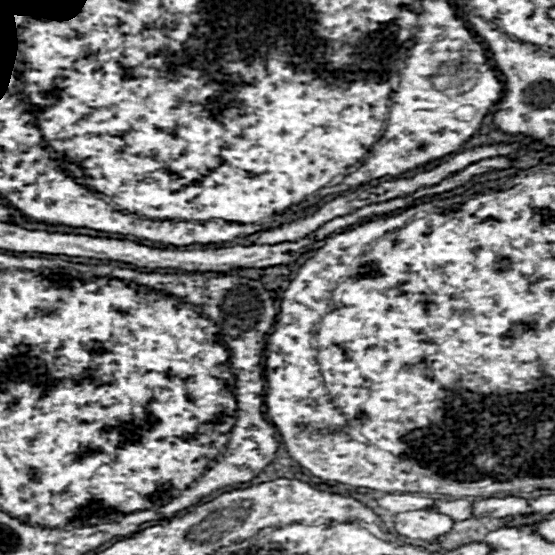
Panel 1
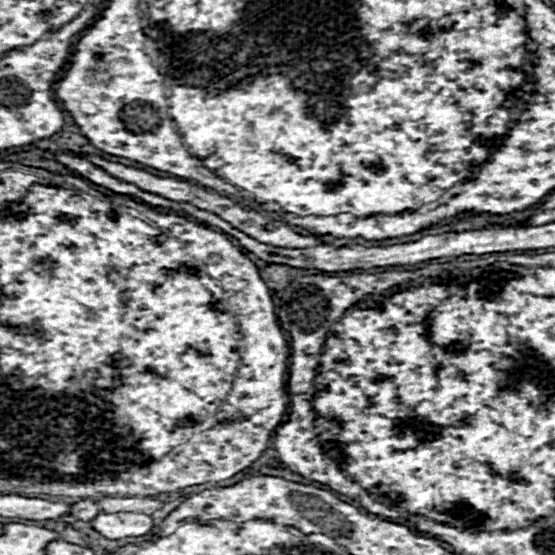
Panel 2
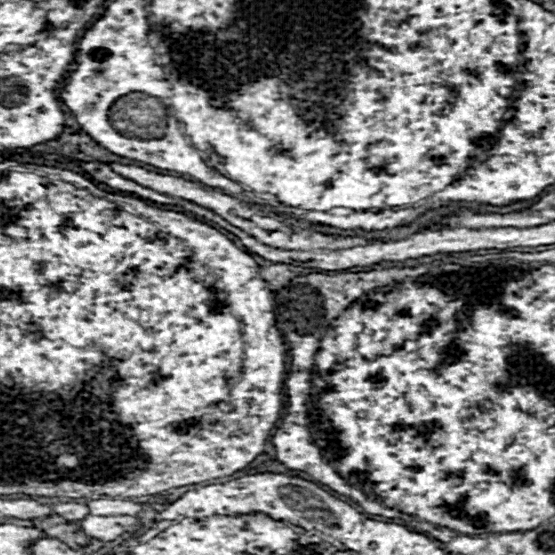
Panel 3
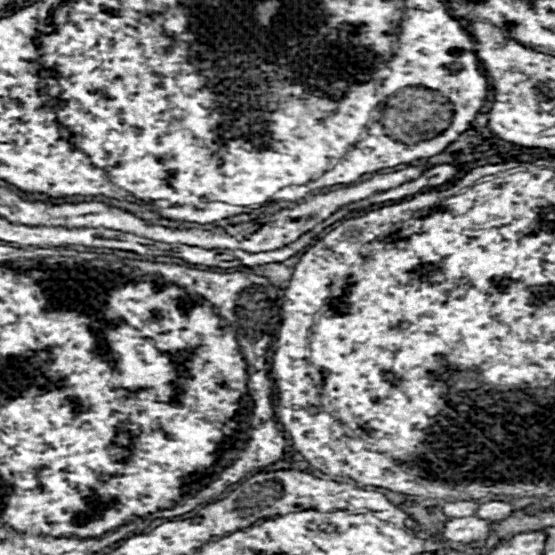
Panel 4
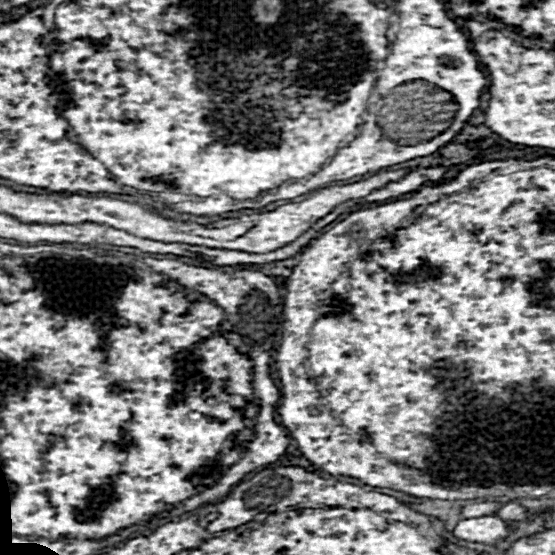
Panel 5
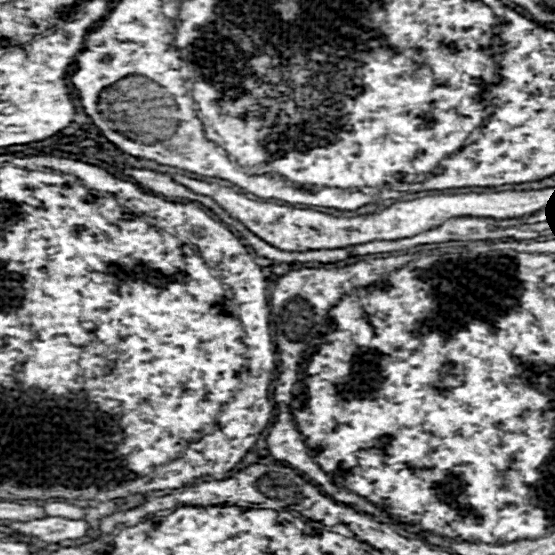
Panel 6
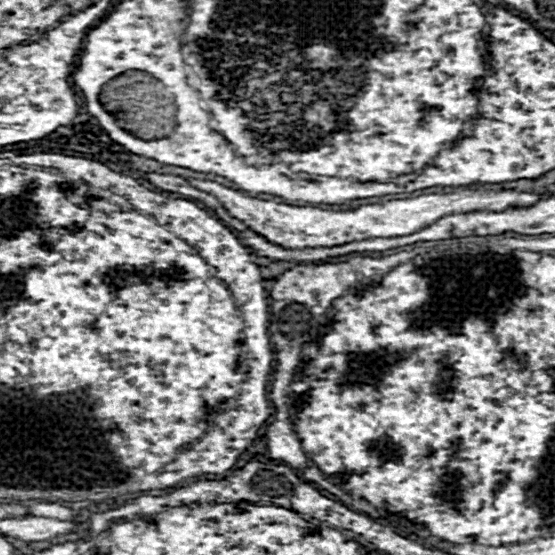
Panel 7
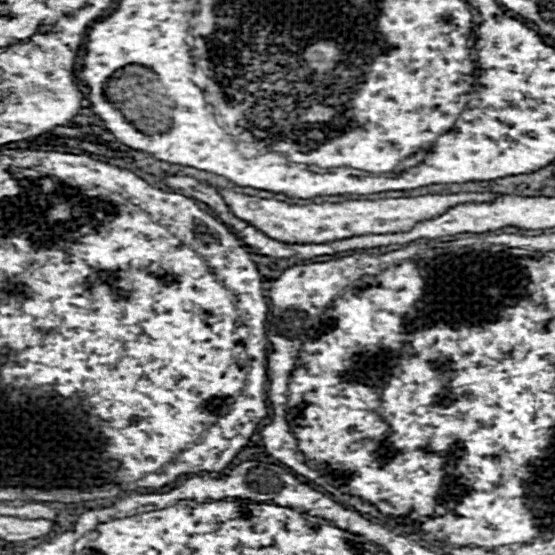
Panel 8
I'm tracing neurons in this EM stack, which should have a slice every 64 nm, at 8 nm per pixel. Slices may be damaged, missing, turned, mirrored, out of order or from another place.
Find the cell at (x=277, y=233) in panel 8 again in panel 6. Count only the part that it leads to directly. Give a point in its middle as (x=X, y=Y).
(x=295, y=231)

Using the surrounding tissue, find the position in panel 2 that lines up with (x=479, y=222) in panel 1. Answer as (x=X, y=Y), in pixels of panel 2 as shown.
(x=75, y=222)

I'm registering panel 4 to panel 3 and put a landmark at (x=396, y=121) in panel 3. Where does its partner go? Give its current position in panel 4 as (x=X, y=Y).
(x=158, y=121)

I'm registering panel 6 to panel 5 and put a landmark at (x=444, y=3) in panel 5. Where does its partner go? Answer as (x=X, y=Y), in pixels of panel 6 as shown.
(x=110, y=3)

